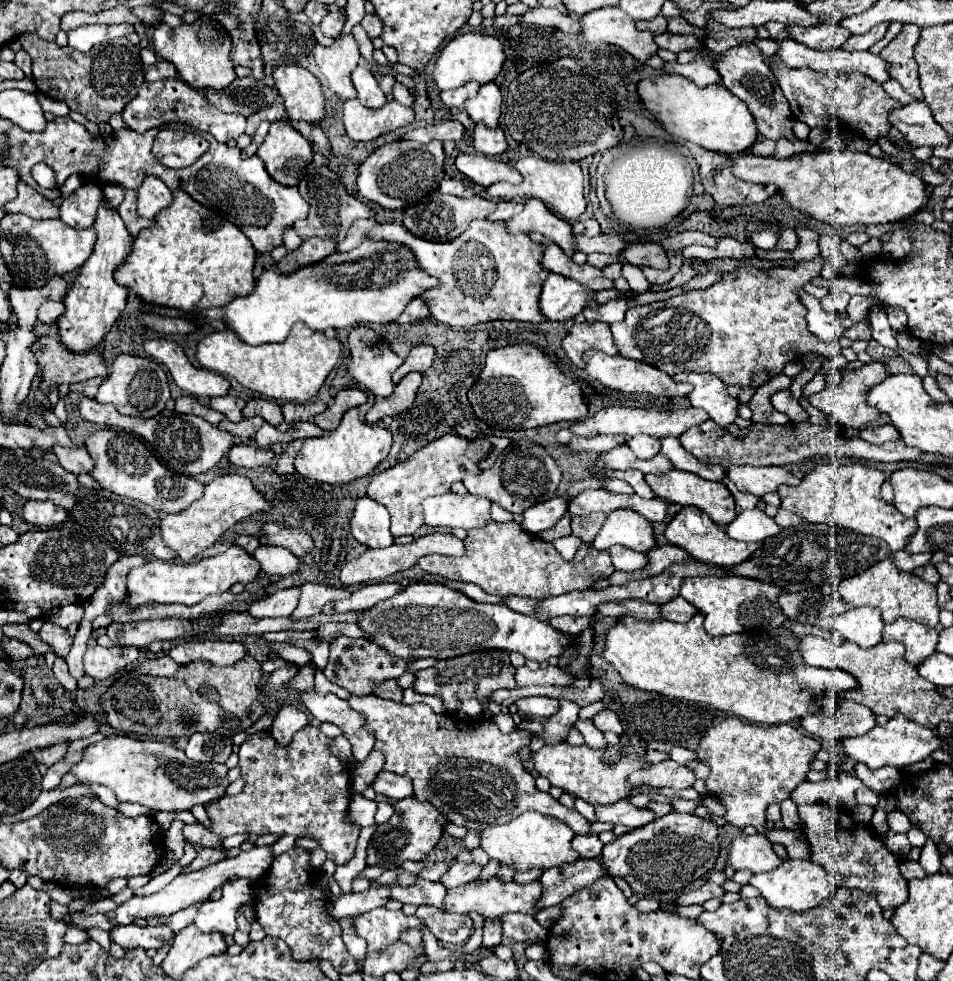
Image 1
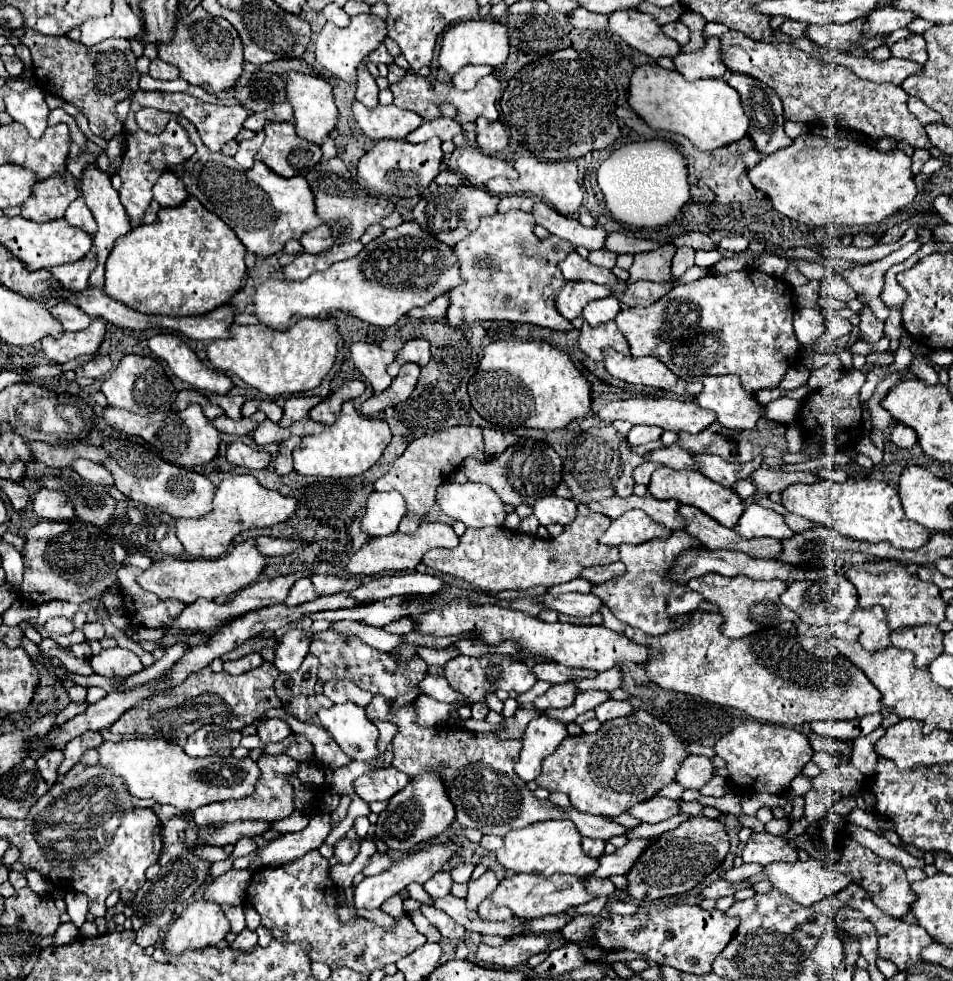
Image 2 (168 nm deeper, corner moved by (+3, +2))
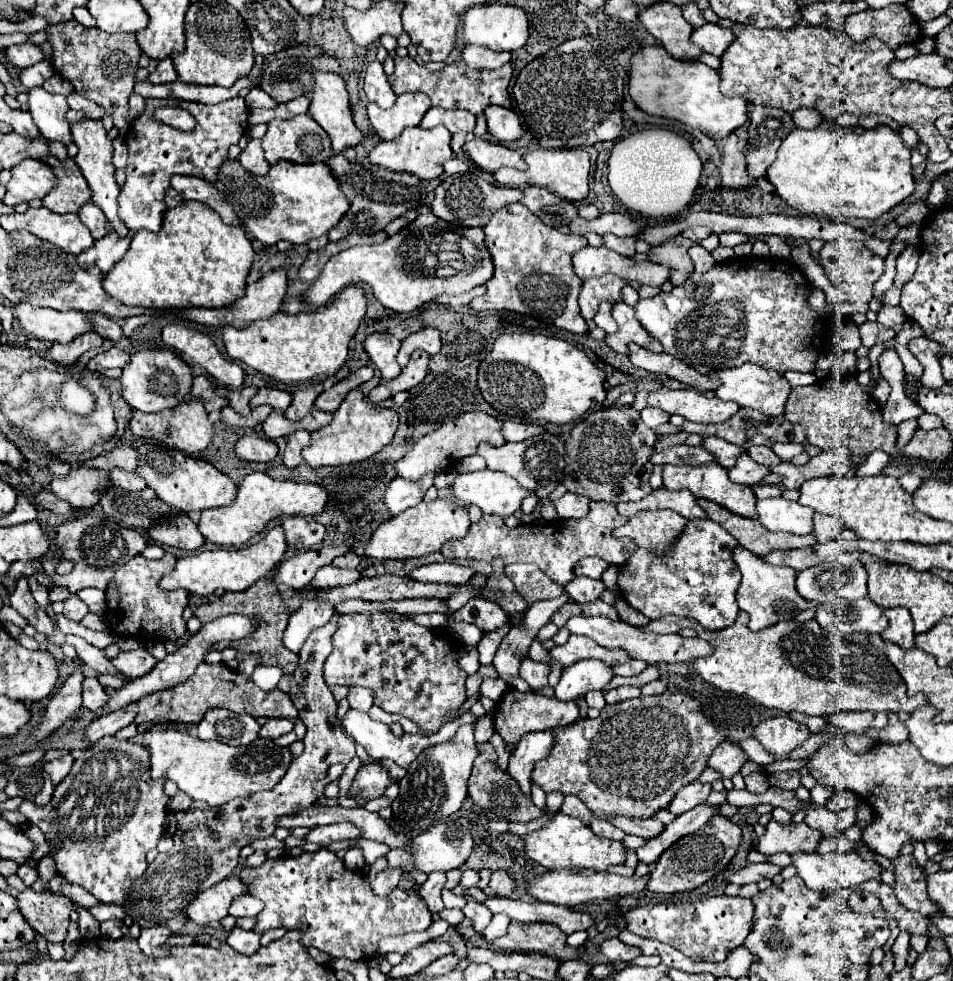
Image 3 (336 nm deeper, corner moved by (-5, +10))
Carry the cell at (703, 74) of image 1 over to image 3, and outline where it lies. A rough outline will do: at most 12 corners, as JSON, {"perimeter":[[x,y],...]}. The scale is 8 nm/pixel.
{"perimeter":[[718,24],[696,28],[690,42],[722,56],[732,32]]}

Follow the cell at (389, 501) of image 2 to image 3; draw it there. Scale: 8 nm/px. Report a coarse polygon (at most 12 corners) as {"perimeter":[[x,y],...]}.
{"perimeter":[[432,474],[416,482],[394,478],[384,492],[392,516],[422,502]]}

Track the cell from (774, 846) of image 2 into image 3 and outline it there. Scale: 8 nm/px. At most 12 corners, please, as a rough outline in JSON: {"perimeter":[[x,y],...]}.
{"perimeter":[[770,820],[756,850],[814,852],[822,832]]}

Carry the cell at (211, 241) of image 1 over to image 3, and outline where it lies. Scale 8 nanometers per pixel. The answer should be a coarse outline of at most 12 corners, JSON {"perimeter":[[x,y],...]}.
{"perimeter":[[190,200],[140,230],[104,290],[140,308],[222,308],[254,250]]}

